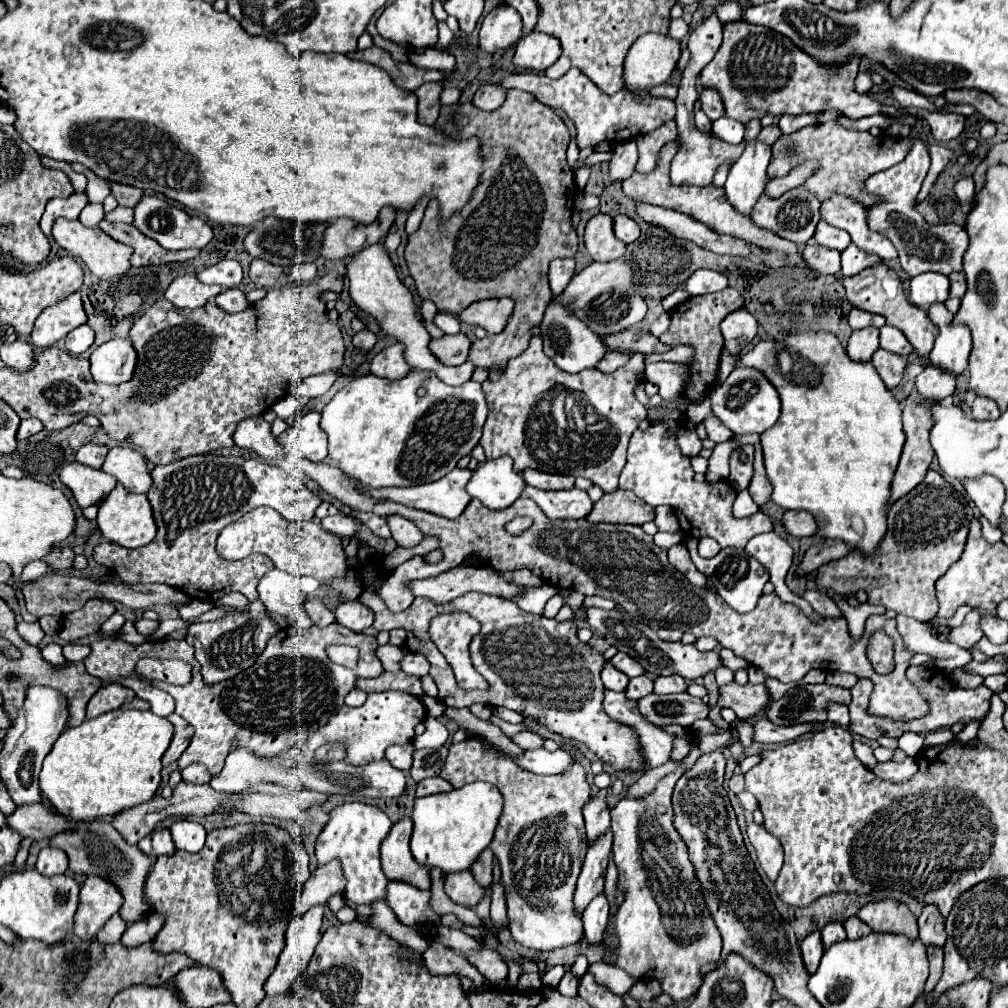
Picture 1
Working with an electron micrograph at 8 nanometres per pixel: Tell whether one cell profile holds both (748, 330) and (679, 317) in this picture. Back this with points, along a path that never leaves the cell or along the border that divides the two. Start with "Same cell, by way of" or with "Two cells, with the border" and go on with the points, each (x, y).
Two cells, with the border (724, 352), (724, 337), (721, 337), (720, 332), (722, 320), (733, 311), (745, 309)

